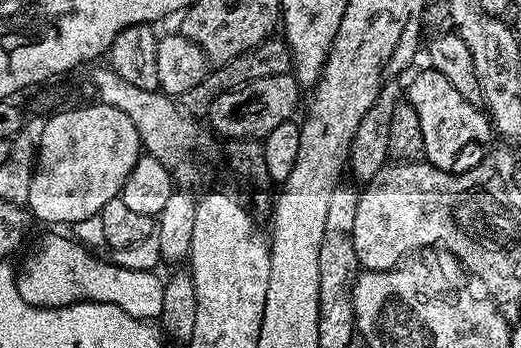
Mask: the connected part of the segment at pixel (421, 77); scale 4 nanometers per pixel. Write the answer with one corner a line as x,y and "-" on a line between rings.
425,68
421,74
413,76
408,86
407,105
418,116
416,127
422,136
424,158
440,170
455,171
456,161
467,146
493,137
494,131
487,113
477,103
464,98
462,92
458,92
458,88
454,88
454,84
450,84
450,80
446,80
446,76
437,70

